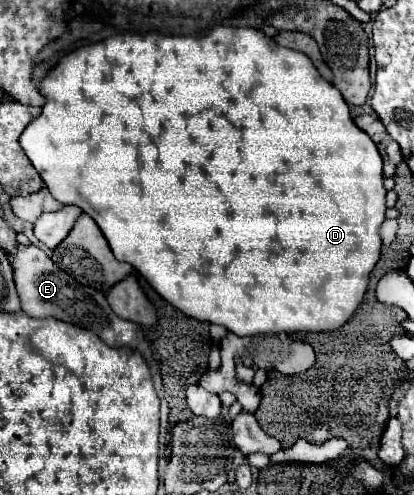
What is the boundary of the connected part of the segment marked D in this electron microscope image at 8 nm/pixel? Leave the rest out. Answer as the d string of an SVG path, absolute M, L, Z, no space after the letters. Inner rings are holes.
M218 25L211 29L198 30L194 35L164 35L164 33L126 33L126 35L116 35L112 39L100 41L92 45L78 47L76 51L64 55L42 79L40 89L42 95L46 95L46 103L42 105L42 111L36 119L30 121L30 125L24 129L24 133L20 135L20 145L24 147L24 153L28 155L30 163L34 165L34 169L40 173L44 185L50 189L50 193L54 195L54 199L58 199L64 205L78 205L84 213L88 213L98 227L102 227L104 237L108 239L112 253L118 261L130 263L168 303L172 303L176 309L180 309L184 315L194 317L198 321L210 321L216 325L224 325L226 329L234 331L236 335L244 337L244 335L258 335L258 333L296 333L296 331L332 331L336 327L340 327L342 323L346 323L350 319L350 315L354 315L354 311L358 309L358 305L364 299L366 287L368 287L368 275L374 269L376 261L380 259L380 235L378 235L378 227L382 225L384 211L386 211L386 189L384 189L384 177L382 177L382 157L374 145L374 141L370 141L370 137L358 129L350 117L350 109L346 105L346 101L342 99L340 91L330 85L328 81L324 81L318 73L318 69L312 65L310 57L302 55L300 51L290 51L286 47L278 47L278 43L274 43L274 39L266 37L260 29L252 27L234 27Z

